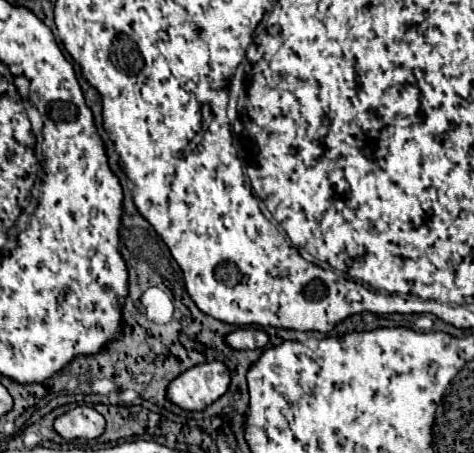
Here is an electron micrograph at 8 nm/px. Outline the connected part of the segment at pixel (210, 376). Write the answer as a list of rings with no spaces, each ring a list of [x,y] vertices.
[[[210,361],[178,375],[168,387],[168,399],[186,411],[212,405],[228,391],[230,371],[222,361]]]

